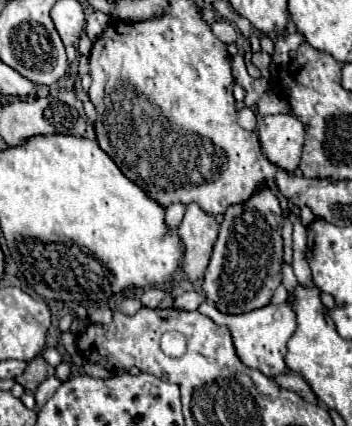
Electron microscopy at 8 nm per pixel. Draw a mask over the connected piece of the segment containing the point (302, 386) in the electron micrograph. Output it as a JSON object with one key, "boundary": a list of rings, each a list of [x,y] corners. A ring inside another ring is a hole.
{"boundary":[[[295,372],[277,374],[273,380],[275,380],[275,384],[277,384],[277,386],[287,388],[287,390],[293,390],[295,394],[299,394],[303,400],[307,400],[307,402],[311,402],[311,404],[317,404],[317,402],[319,402],[319,400],[315,398],[315,394],[311,392],[309,384],[307,384],[299,374],[295,374]]]}

